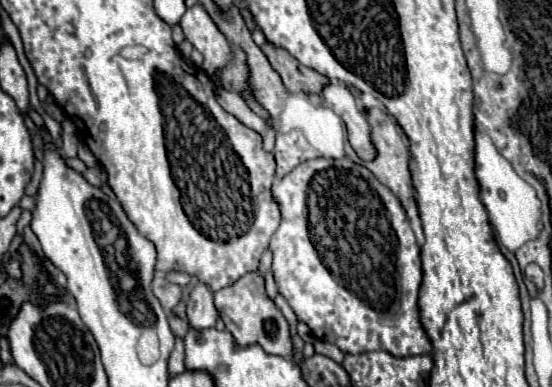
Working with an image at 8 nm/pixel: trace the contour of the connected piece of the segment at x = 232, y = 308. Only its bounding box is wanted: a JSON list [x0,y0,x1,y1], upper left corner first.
[215,273,291,357]

